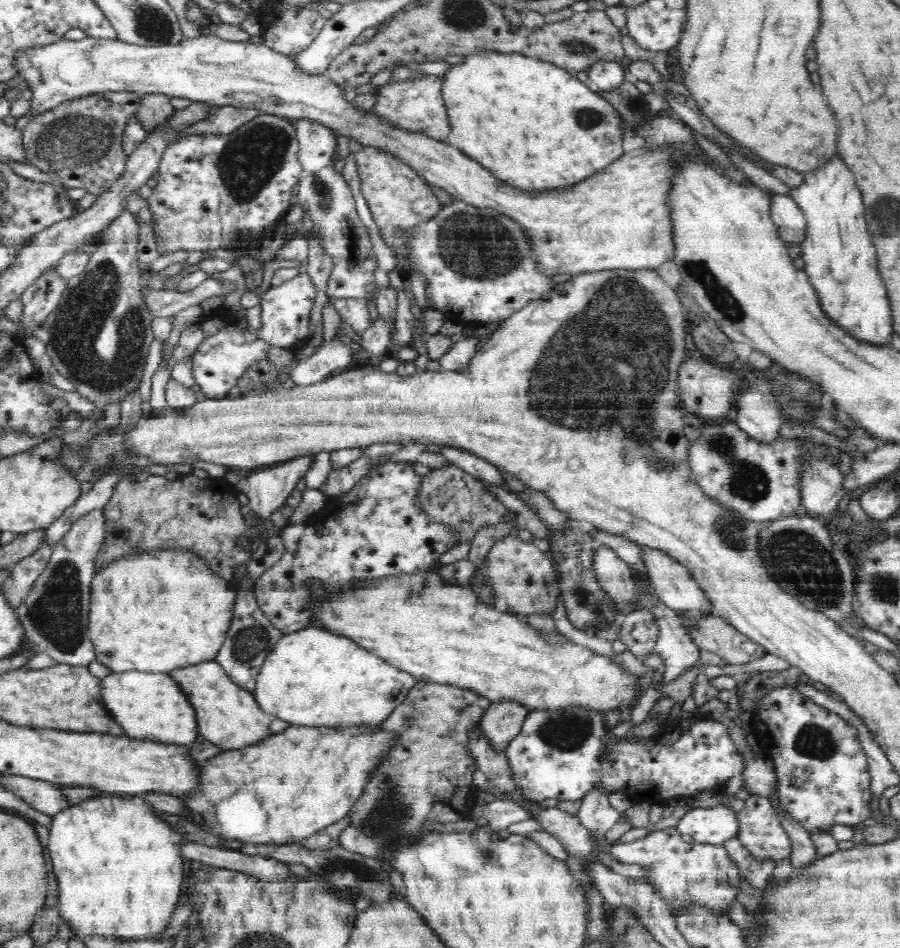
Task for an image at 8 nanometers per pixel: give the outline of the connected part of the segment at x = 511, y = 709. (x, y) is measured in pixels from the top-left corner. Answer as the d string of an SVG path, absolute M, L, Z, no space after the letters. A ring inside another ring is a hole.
M502 700L502 702L487 702L488 708L485 710L479 724L482 727L484 737L488 739L491 746L497 748L499 752L505 752L512 742L512 739L521 731L526 716L529 711L515 700Z

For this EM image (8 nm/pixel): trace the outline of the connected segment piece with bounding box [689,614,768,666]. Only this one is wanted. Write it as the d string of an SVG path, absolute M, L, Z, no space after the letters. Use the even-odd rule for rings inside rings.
M714 614L697 615L698 626L689 631L690 638L701 650L720 656L727 664L748 664L768 652L757 642L739 633L733 625Z

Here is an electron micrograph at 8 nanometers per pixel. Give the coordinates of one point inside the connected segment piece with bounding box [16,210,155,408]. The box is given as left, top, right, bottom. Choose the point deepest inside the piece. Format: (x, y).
(100, 344)

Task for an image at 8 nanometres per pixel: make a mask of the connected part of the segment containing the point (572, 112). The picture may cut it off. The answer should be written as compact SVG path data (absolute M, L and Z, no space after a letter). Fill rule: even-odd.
M480 50L464 58L462 64L452 65L442 77L442 98L451 128L446 141L480 162L486 170L496 170L490 174L498 181L518 190L572 188L625 154L622 148L624 121L620 113L600 93L576 79L575 74L518 53Z

